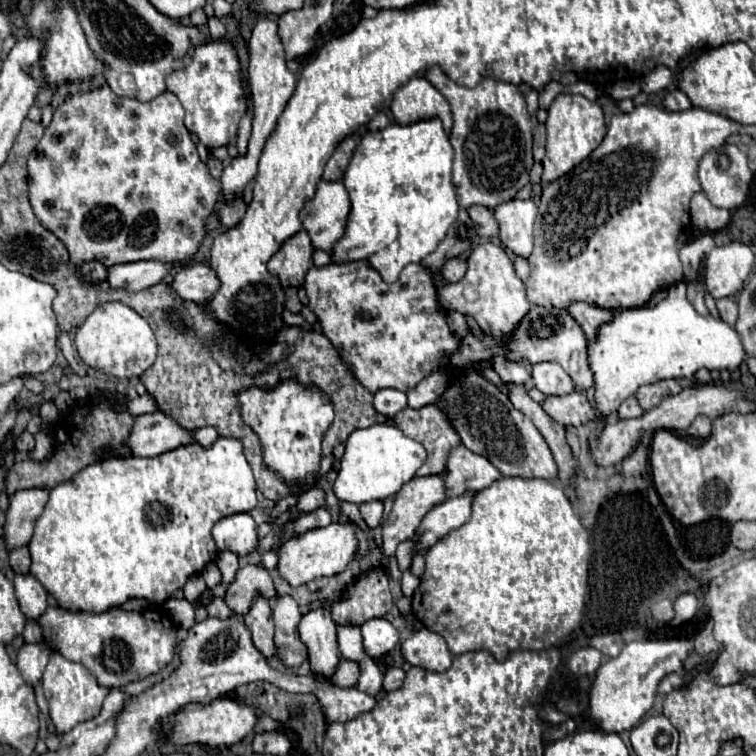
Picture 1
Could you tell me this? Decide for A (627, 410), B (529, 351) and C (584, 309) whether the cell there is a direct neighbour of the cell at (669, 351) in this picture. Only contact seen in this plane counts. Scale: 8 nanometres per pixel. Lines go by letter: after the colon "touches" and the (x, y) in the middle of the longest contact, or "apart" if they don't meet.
A: touches (621, 403)
B: touches (590, 364)
C: touches (601, 326)

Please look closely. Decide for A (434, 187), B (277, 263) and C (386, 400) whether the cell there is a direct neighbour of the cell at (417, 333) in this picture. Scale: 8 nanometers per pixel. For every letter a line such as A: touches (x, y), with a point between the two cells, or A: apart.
A: touches (376, 270)
B: touches (304, 275)
C: touches (391, 388)

